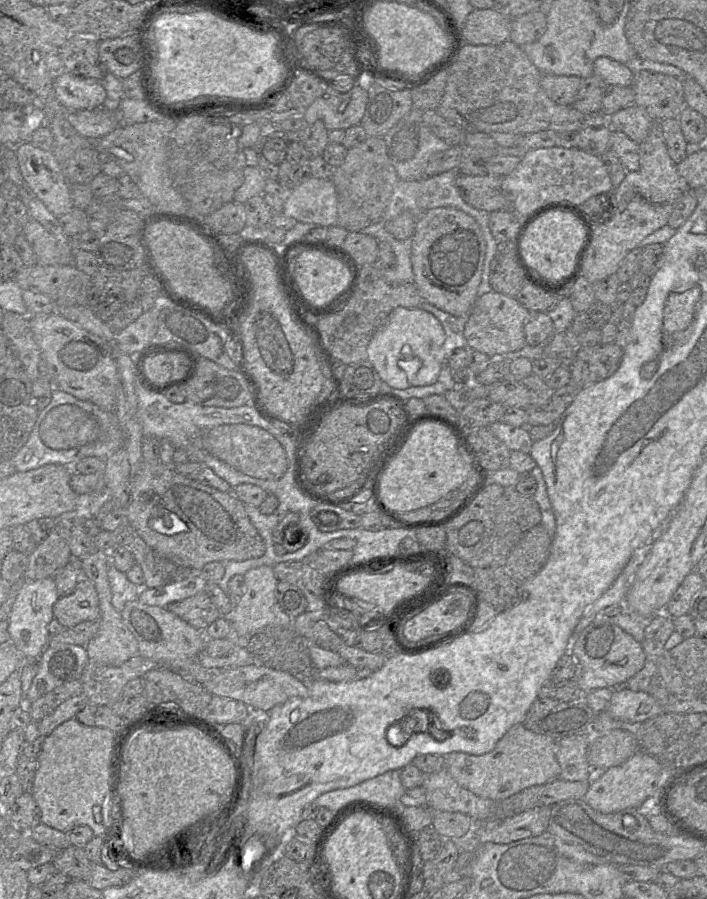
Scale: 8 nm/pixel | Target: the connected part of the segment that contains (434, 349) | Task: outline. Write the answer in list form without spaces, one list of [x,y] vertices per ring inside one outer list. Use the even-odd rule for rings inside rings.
[[[395,308],[387,322],[373,335],[367,347],[367,360],[390,387],[406,389],[434,384],[443,367],[445,332],[440,321],[419,308]]]

